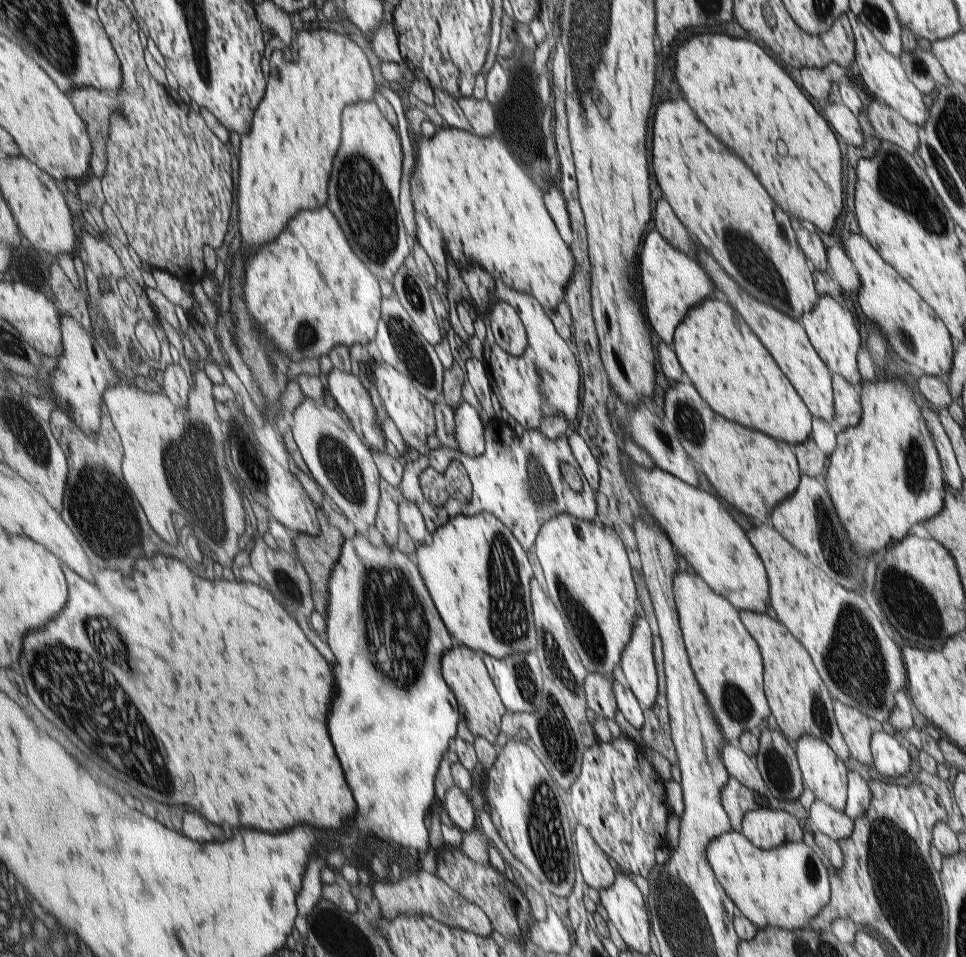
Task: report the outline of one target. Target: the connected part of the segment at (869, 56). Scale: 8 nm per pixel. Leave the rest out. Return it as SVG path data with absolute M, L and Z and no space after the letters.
M849 10L846 12L847 20L854 36L854 68L855 73L861 78L867 92L874 96L875 100L891 107L898 112L907 122L915 126L922 126L927 120L927 109L923 105L921 93L911 84L900 60L890 55L877 42L877 39L863 26L862 22Z

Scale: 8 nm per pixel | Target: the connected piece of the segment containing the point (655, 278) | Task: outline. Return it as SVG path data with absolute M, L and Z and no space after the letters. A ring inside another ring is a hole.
M657 231L649 232L643 239L643 248L637 262L644 313L651 323L653 335L665 344L671 345L675 329L687 310L702 300L713 297L713 283L701 264L689 260L688 256L669 246Z

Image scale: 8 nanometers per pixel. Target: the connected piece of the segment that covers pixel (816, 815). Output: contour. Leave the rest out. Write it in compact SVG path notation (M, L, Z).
M813 800L809 807L808 822L835 842L846 839L852 831L852 820L843 812L833 810L820 800Z

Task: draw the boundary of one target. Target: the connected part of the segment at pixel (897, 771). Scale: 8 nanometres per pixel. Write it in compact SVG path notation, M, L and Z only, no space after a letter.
M875 732L870 736L871 766L885 778L903 776L909 770L909 752L905 746L884 732Z

